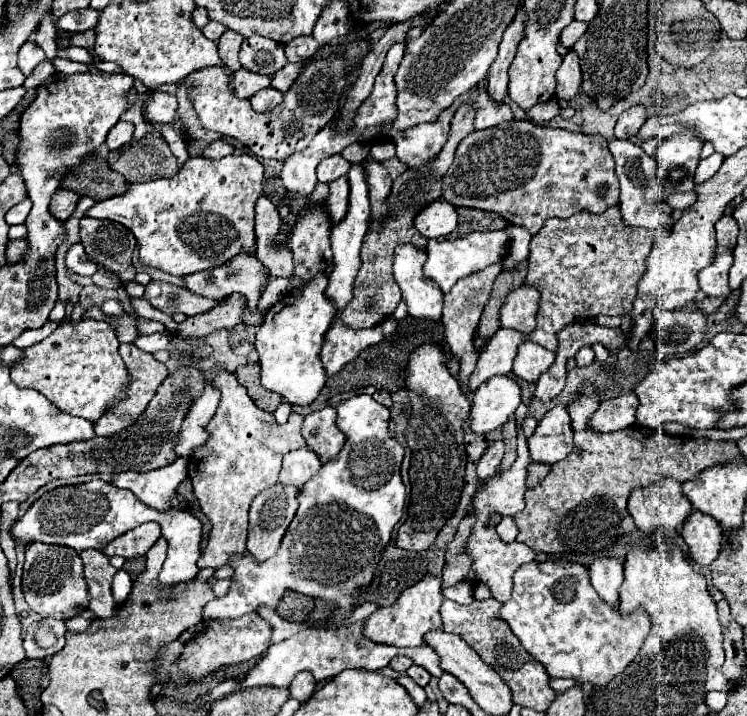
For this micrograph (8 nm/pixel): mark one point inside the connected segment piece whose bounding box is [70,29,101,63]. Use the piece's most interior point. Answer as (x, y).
(86, 39)

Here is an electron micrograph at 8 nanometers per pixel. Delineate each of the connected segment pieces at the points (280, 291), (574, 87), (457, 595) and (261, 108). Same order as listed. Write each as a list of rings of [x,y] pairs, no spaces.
[[[272,278],[269,282],[264,294],[262,295],[258,309],[262,316],[266,314],[266,311],[272,307],[275,303],[283,299],[287,294],[288,279],[286,278]]]
[[[568,51],[558,73],[558,99],[572,99],[582,85],[582,71],[580,71],[580,59],[576,51]]]
[[[458,583],[454,587],[448,587],[448,589],[444,589],[444,597],[452,599],[456,603],[472,603],[474,601],[472,585],[470,583]]]
[[[266,87],[266,89],[258,91],[258,93],[254,93],[248,101],[250,101],[254,111],[268,113],[268,111],[272,111],[272,107],[276,107],[282,101],[282,93],[280,91],[272,91],[272,87]]]

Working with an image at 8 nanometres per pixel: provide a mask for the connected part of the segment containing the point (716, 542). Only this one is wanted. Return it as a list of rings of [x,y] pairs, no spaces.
[[[692,511],[690,517],[684,521],[682,537],[690,549],[690,557],[698,565],[710,565],[720,553],[722,529],[720,523],[710,515]]]

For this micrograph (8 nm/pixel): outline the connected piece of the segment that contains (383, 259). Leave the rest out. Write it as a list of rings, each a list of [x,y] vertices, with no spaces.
[[[464,103],[460,105],[460,109],[454,113],[452,119],[452,127],[450,127],[450,135],[448,141],[444,145],[444,149],[440,151],[440,155],[436,159],[432,159],[432,163],[426,163],[424,167],[416,167],[416,169],[406,169],[392,185],[392,193],[386,199],[388,207],[390,207],[390,217],[384,223],[370,223],[370,229],[364,237],[364,245],[362,245],[362,265],[354,283],[354,299],[352,303],[344,309],[342,313],[342,321],[344,325],[352,327],[352,329],[368,329],[374,327],[382,321],[388,319],[388,315],[396,309],[398,301],[402,299],[400,295],[400,287],[392,275],[392,255],[396,245],[400,243],[412,243],[418,247],[426,247],[426,239],[416,231],[414,227],[414,217],[416,213],[426,207],[428,203],[440,199],[442,193],[442,175],[448,171],[452,159],[454,159],[454,151],[458,147],[458,143],[470,135],[474,131],[474,115],[476,109],[472,107],[472,103]]]

